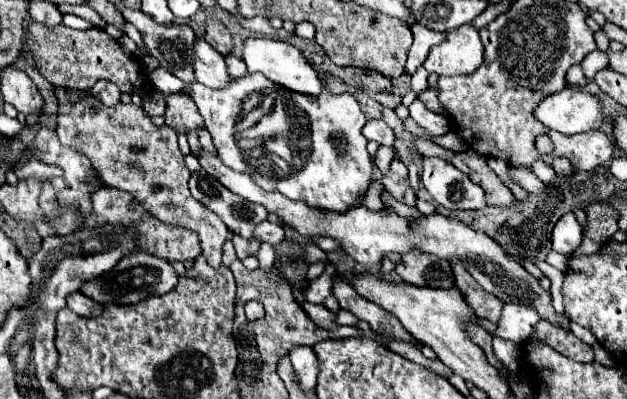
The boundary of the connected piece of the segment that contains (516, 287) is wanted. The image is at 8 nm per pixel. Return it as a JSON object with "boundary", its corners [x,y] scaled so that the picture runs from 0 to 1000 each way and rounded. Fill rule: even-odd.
{"boundary":[[[319,376],[316,386],[316,406],[319,416],[335,436],[344,441],[364,476],[370,476],[373,486],[418,511],[427,531],[437,531],[450,546],[453,561],[469,566],[478,586],[485,591],[530,591],[545,612],[545,627],[555,632],[568,657],[587,667],[600,667],[606,657],[606,647],[619,632],[651,632],[654,622],[667,622],[673,632],[686,632],[695,637],[699,647],[737,647],[746,672],[746,682],[759,697],[759,707],[781,737],[788,737],[791,747],[797,747],[801,757],[820,757],[820,762],[852,762],[852,772],[858,772],[858,782],[864,782],[864,792],[871,792],[874,807],[880,812],[893,812],[896,822],[906,822],[906,797],[903,792],[887,792],[884,772],[880,772],[880,747],[874,732],[864,727],[864,717],[858,712],[858,702],[852,692],[845,692],[829,662],[820,662],[820,652],[813,652],[807,642],[807,632],[801,632],[801,622],[772,581],[753,576],[750,566],[730,556],[730,551],[715,551],[705,536],[689,536],[683,546],[670,546],[670,551],[648,551],[635,536],[616,536],[616,531],[593,531],[581,516],[568,516],[558,521],[558,531],[549,536],[526,536],[526,531],[501,531],[501,521],[488,521],[488,511],[475,511],[469,501],[459,501],[456,491],[450,491],[447,481],[424,481],[418,476],[402,446],[399,436],[389,431],[376,431],[370,421],[360,421],[357,406],[344,391],[344,381],[329,381]]]}

